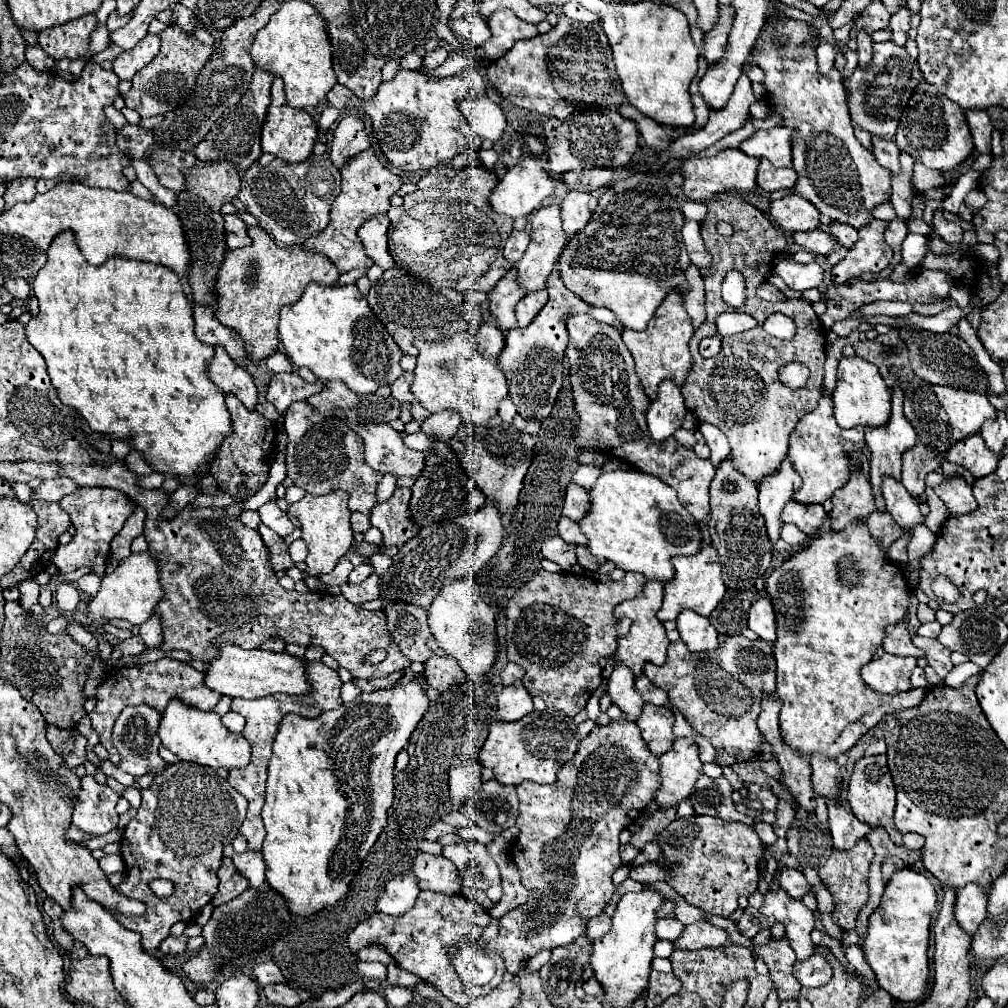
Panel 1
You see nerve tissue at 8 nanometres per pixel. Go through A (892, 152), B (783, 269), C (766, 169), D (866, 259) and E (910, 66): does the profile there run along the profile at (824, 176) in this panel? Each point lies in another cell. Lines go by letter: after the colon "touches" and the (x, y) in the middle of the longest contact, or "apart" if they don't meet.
A: touches (880, 163)
B: apart
C: touches (796, 174)
D: touches (865, 224)
E: touches (847, 103)

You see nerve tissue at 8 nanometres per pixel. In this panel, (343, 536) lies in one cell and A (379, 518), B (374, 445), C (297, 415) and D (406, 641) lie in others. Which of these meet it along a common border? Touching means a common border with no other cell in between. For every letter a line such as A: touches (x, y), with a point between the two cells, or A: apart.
A: apart
B: apart
C: touches (331, 492)
D: apart

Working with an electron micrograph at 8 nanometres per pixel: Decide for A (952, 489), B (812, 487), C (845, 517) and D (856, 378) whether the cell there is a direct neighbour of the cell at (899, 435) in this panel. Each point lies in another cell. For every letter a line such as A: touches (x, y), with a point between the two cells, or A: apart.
A: apart
B: touches (864, 437)
C: touches (873, 494)
D: touches (888, 417)

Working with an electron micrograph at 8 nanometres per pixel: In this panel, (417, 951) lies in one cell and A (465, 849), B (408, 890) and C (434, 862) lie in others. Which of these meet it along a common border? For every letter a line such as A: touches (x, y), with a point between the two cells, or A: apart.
A: touches (474, 901)
B: touches (401, 914)
C: touches (439, 892)

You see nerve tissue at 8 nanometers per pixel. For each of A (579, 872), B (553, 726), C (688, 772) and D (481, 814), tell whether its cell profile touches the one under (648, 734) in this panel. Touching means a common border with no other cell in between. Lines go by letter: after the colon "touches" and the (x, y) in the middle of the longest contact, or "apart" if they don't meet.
A: touches (644, 739)
B: apart
C: touches (668, 750)
D: apart

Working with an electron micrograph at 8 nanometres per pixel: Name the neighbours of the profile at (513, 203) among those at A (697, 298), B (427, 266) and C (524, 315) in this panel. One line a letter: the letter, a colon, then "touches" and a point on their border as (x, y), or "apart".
A: apart
B: touches (493, 208)
C: apart

